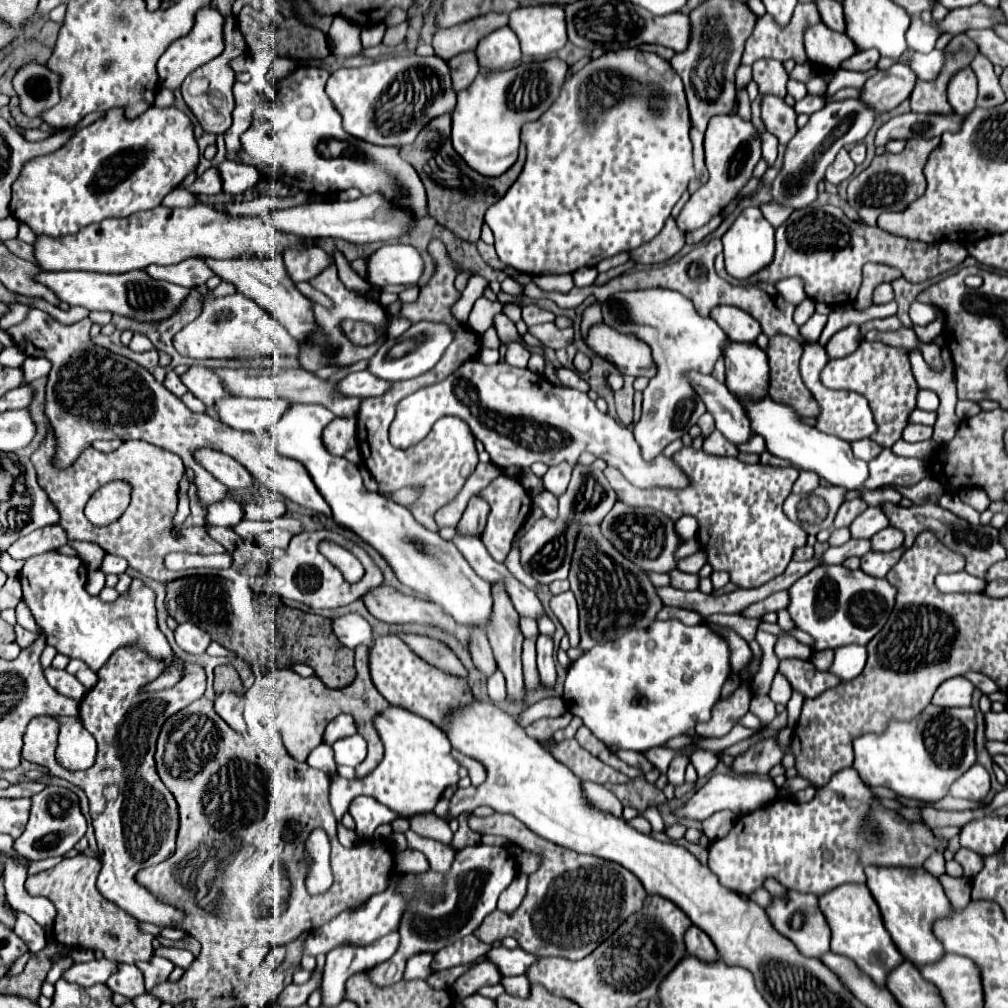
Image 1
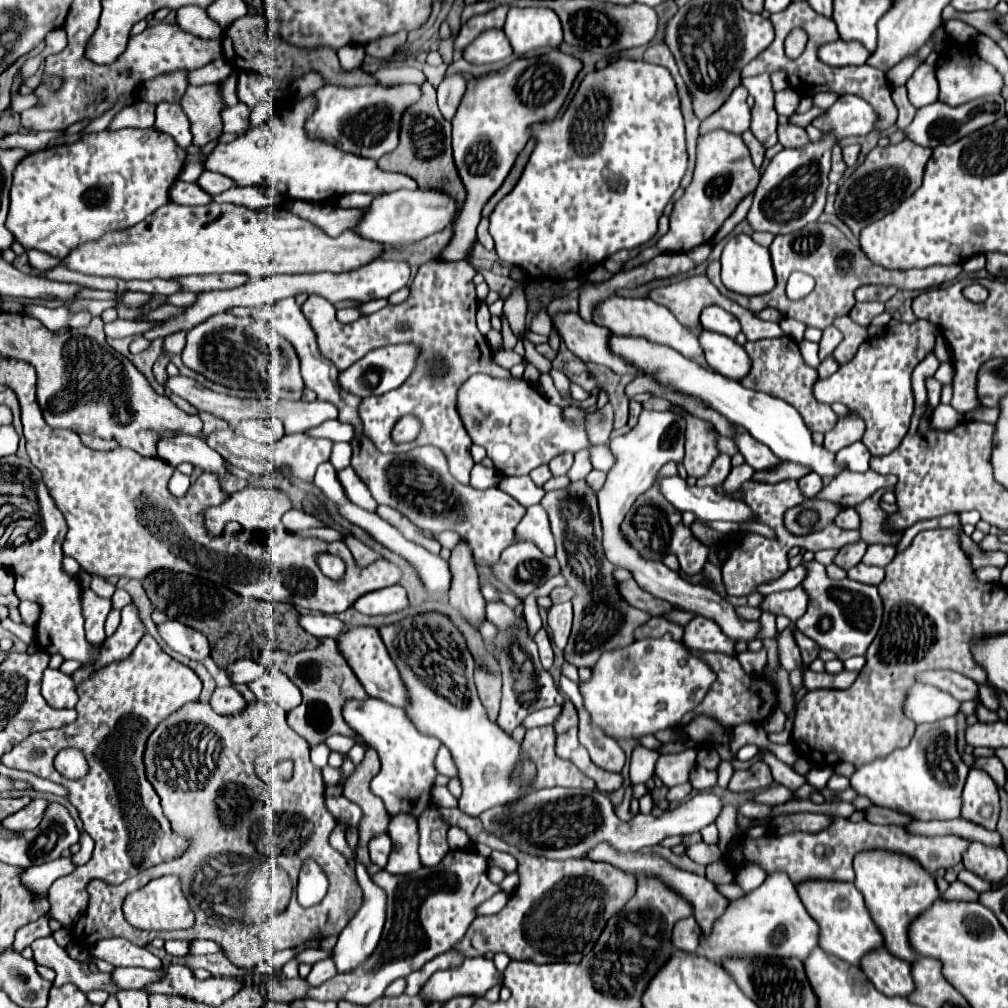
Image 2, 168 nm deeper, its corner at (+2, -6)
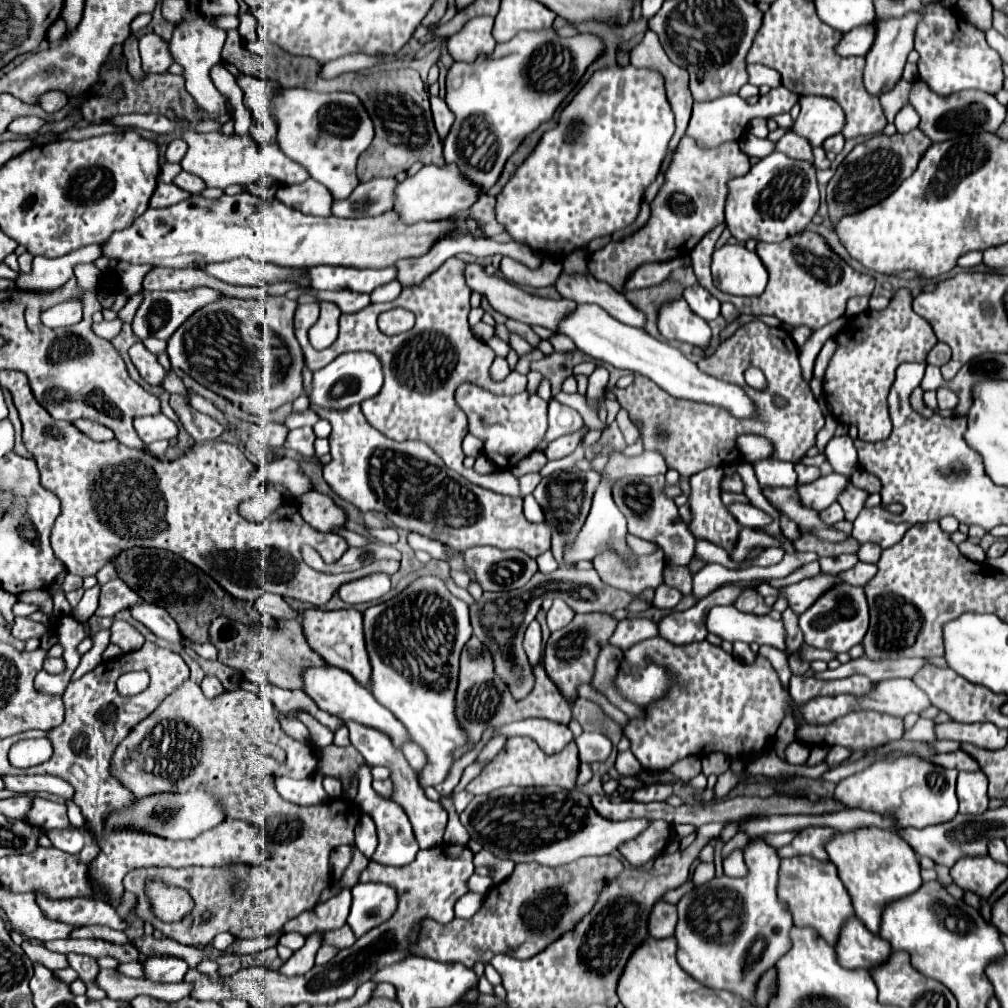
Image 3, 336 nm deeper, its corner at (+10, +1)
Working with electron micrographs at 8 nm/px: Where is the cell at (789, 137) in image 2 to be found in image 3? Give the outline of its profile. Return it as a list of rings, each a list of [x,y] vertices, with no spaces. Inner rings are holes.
[[[787,130],[783,134],[783,138],[777,142],[775,148],[781,150],[783,154],[791,156],[791,158],[807,158],[809,162],[813,162],[813,152],[811,152],[813,148],[811,148],[811,144],[807,142],[807,138],[795,134],[793,130]]]

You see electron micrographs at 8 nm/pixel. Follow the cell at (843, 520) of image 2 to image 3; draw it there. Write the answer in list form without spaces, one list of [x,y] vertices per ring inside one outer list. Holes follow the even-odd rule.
[[[835,502],[835,504],[831,504],[827,510],[821,512],[821,518],[823,518],[827,524],[837,524],[837,522],[845,520],[845,514],[843,514],[843,508]]]

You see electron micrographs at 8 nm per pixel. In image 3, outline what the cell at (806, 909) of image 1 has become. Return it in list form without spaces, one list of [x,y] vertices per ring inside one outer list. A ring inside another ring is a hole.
[[[751,840],[745,848],[749,874],[745,878],[719,878],[697,886],[679,904],[677,958],[687,974],[709,988],[731,990],[751,1002],[751,990],[763,970],[791,948],[793,916],[789,906],[777,896],[779,856],[763,840]]]

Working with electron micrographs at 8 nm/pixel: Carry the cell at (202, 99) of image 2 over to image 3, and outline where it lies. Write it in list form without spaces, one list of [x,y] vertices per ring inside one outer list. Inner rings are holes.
[[[175,138],[175,140],[169,142],[167,152],[165,152],[165,158],[169,162],[179,162],[185,156],[185,152],[187,152],[187,142],[183,138]]]

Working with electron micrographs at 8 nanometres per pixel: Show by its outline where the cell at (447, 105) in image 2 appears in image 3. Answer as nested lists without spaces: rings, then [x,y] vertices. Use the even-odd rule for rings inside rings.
[[[431,96],[431,110],[433,110],[435,128],[439,130],[439,136],[443,140],[447,136],[451,124],[453,124],[453,112],[449,110],[445,98],[441,98],[441,96]]]

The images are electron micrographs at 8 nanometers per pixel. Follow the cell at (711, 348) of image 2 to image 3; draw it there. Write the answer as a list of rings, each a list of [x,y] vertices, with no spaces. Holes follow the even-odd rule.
[[[683,298],[661,306],[659,330],[667,340],[689,342],[693,346],[699,346],[701,350],[709,350],[711,328],[703,318],[691,312]]]

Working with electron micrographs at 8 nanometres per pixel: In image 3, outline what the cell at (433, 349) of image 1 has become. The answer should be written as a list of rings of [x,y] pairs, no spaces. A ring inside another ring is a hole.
[[[347,352],[347,354],[341,354],[339,358],[335,358],[325,368],[315,372],[315,382],[313,382],[313,390],[309,394],[309,400],[319,406],[331,406],[331,408],[341,410],[343,406],[361,404],[365,398],[375,396],[381,390],[381,386],[383,386],[383,364],[381,364],[379,356],[373,352]],[[335,384],[345,386],[345,392],[339,398],[331,396],[331,390]]]

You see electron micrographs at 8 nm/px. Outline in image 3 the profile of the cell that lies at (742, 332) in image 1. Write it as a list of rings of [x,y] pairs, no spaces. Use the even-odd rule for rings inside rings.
[[[693,284],[693,286],[689,286],[689,288],[685,288],[685,292],[683,292],[683,298],[687,300],[687,304],[689,304],[689,308],[697,314],[697,316],[701,316],[703,320],[715,320],[717,316],[719,316],[719,312],[721,312],[721,302],[717,300],[717,298],[713,298],[703,286],[699,286],[699,284]]]

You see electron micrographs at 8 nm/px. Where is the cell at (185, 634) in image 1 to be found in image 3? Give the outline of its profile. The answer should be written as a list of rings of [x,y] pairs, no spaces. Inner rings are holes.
[[[139,604],[131,608],[131,616],[135,620],[139,620],[141,624],[145,624],[155,636],[181,644],[185,640],[185,636],[179,632],[177,622],[167,614],[167,610],[155,606],[155,604]]]

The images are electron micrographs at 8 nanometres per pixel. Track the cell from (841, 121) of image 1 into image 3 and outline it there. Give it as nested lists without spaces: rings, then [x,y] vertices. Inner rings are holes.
[[[773,150],[761,158],[745,176],[729,182],[729,196],[725,204],[725,224],[731,234],[745,242],[749,238],[759,242],[781,242],[783,238],[803,230],[819,208],[819,188],[815,166],[807,160],[795,160]]]

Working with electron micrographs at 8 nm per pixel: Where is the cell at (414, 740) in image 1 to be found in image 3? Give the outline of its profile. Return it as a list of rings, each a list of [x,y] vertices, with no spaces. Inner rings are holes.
[[[327,666],[327,668],[311,668],[307,670],[305,674],[305,686],[303,690],[317,702],[317,706],[333,716],[337,716],[341,722],[359,722],[363,726],[369,726],[369,728],[375,728],[375,730],[381,730],[383,734],[387,734],[393,742],[393,746],[397,750],[403,748],[405,742],[409,742],[409,732],[407,728],[403,728],[403,724],[391,714],[391,710],[387,710],[385,706],[381,706],[375,696],[371,694],[369,688],[363,688],[359,682],[355,682],[355,678],[341,670],[341,668],[333,668],[333,666]]]

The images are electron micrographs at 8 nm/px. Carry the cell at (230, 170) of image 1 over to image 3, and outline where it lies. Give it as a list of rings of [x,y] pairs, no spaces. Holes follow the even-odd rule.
[[[189,172],[177,174],[177,178],[173,180],[173,184],[177,184],[181,190],[187,190],[191,194],[199,194],[201,190],[205,190],[203,180],[199,176],[195,176],[195,174],[189,174]]]

